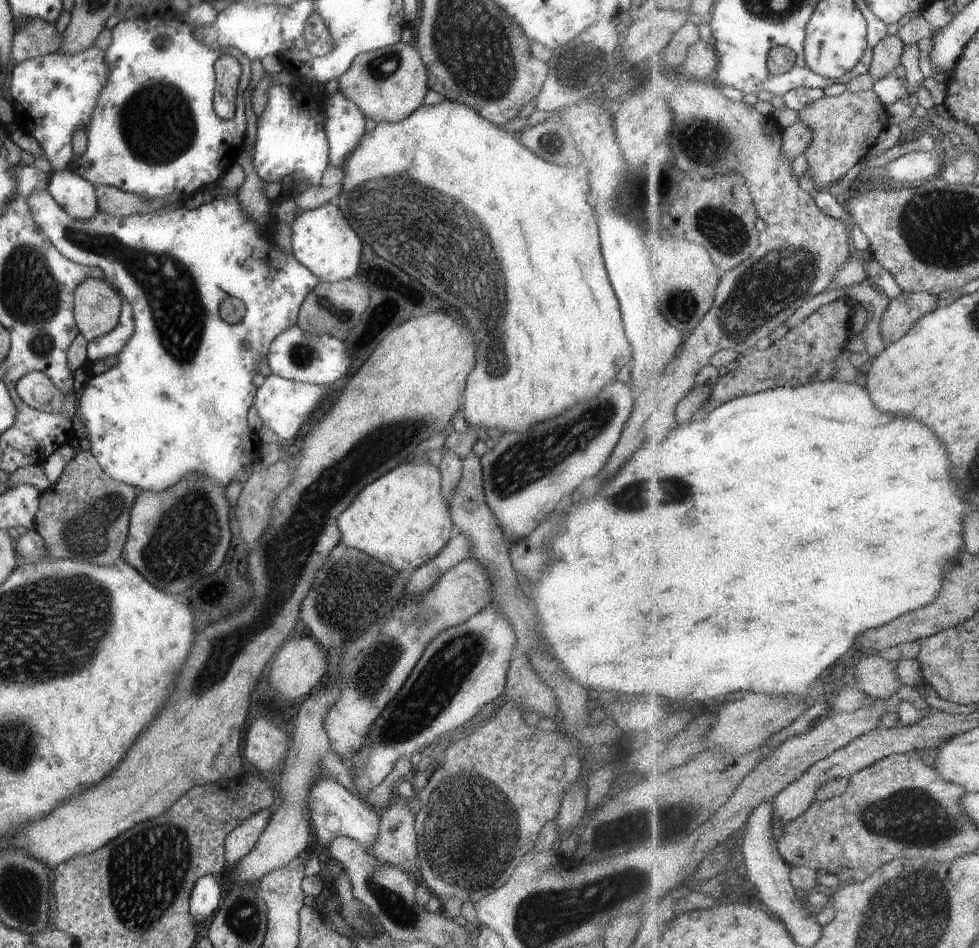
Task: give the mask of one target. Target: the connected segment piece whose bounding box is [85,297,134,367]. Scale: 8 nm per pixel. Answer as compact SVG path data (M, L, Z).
M120 297L120 299L120 315L117 324L109 332L96 339L91 339L86 344L85 365L87 367L99 358L116 355L132 335L134 324L131 305L124 297Z

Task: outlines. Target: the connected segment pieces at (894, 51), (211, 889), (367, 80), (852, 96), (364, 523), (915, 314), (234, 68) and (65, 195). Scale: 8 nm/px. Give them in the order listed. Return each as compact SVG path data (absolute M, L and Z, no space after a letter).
M887 35L874 48L874 58L872 59L872 67L870 74L874 81L893 73L895 68L901 64L899 58L903 54L905 43L898 35Z
M216 875L200 876L193 885L188 913L197 925L211 918L222 898L224 886Z
M396 42L372 51L363 51L351 61L349 68L338 76L338 91L347 97L363 113L365 118L379 121L397 122L409 116L419 105L423 104L423 96L427 94L426 68L419 53L412 43Z
M873 89L858 93L845 90L836 97L825 96L797 116L813 129L814 139L805 155L815 186L819 188L829 182L839 182L849 170L861 166L871 156L881 132L890 124L885 103Z
M426 458L423 460L413 460L407 464L401 464L387 474L379 476L371 484L367 484L355 500L337 515L336 521L341 534L340 540L349 548L361 550L370 557L376 558L380 563L386 564L399 570L413 570L427 562L432 557L437 556L437 552L442 546L452 539L454 526L450 519L449 506L440 492L441 475L440 472L431 465Z
M902 292L883 313L880 323L885 340L889 344L901 340L920 318L939 307L939 303L937 295L930 292Z
M221 55L213 63L213 68L212 107L220 119L230 119L235 112L235 90L240 74L239 63L231 55Z
M72 168L51 172L46 191L67 213L76 219L88 219L98 210L94 185Z

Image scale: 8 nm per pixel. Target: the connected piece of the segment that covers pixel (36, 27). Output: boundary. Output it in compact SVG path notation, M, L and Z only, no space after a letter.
M31 17L21 23L13 33L10 58L17 64L35 55L46 55L60 48L62 34L55 29L55 23Z

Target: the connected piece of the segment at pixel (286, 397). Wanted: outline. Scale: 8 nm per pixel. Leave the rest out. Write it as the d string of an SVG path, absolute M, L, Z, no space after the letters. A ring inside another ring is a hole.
M268 375L256 388L253 405L262 420L262 426L270 428L279 438L289 440L293 434L297 434L305 426L305 422L319 408L319 404L327 400L329 394L331 390L323 385L310 385L291 379L282 379L277 375Z

